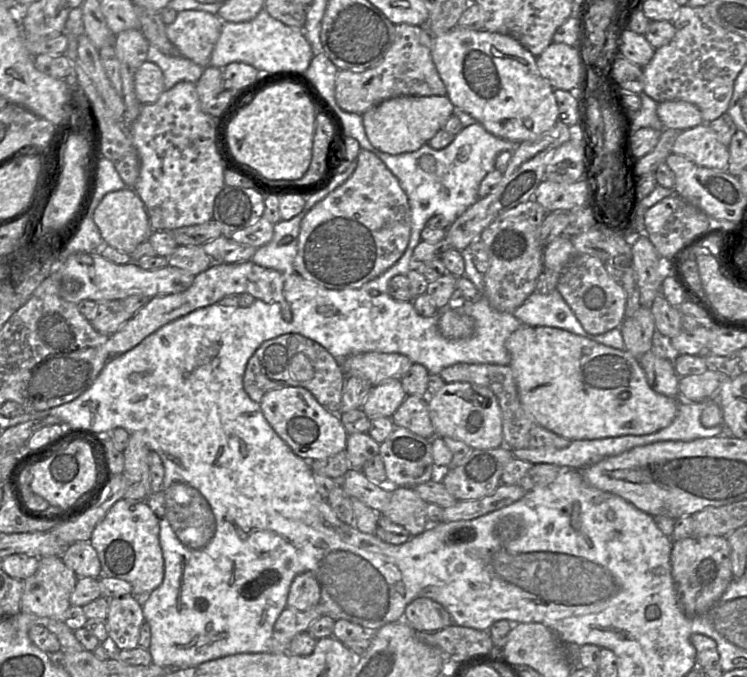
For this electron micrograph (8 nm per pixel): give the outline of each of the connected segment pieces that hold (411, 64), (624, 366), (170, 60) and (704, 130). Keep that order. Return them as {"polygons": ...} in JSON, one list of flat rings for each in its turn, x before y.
{"polygons":[[[407,23,395,26,393,43,383,60,364,71,338,70,335,97,347,112,363,114,381,102,400,96,446,96,447,89,431,55,433,36,426,27]],[[523,325,522,327,514,331,507,338,507,340,505,341,505,347,511,358,509,366,513,371,519,392,520,401,525,412,532,418,532,420,534,420,543,428,552,431,553,433,561,437,569,439,570,441,595,440,626,435,648,435,668,427,676,417,679,407,679,399,670,398,655,392,648,384,646,375,638,359,633,357,626,350,622,351,608,346,604,346,593,340,578,336,566,330,544,326,531,327,526,325]],[[150,43,146,61,153,62,161,68,165,90,172,88,181,81,197,83,204,70,204,67,183,56,172,57,166,55]],[[707,123,681,131,672,153,682,155,698,166,720,171,727,171,730,156,728,147,718,140]]]}

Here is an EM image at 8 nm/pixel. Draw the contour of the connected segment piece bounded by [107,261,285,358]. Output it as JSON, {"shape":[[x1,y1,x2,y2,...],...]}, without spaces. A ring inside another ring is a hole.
{"shape":[[252,261,213,263,208,269,196,275,190,287,185,291,151,298,117,332,109,336,107,341,108,357,118,356,131,350,167,323,196,309,217,303,228,295,241,295,245,293,264,302,279,302,283,296,284,280,285,276,281,272,262,267]]}

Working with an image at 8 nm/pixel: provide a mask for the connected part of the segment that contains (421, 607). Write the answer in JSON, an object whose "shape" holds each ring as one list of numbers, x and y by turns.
{"shape":[[419,597,405,608,403,620,416,631,438,631,453,624,447,610,438,602]]}

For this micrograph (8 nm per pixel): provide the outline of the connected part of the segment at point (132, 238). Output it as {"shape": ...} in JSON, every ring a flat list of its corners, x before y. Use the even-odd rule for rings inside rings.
{"shape":[[128,187,107,193,95,208,93,220,104,243,128,255,145,241,152,231,142,200,133,188]]}

